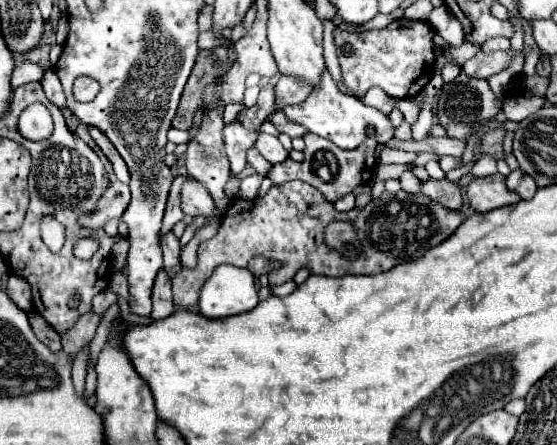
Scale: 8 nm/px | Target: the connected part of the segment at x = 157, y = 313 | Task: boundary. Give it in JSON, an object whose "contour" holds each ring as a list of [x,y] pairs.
{"contour":[[[160,269],[154,287],[152,287],[152,319],[164,319],[174,311],[172,301],[172,279],[166,275],[164,269]]]}

